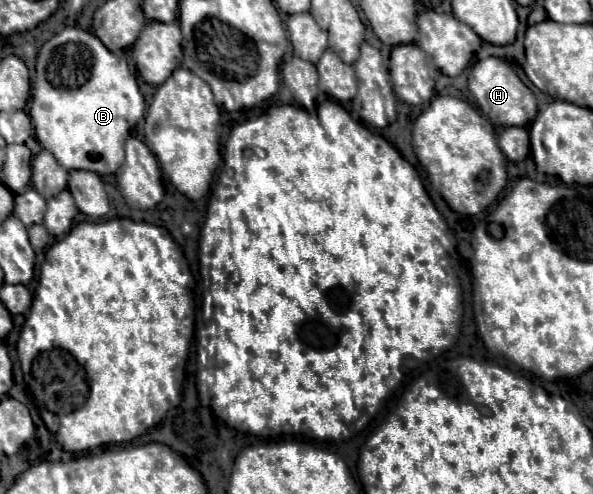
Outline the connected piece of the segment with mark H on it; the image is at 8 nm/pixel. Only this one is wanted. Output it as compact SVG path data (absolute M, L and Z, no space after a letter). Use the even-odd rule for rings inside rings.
M487 58L477 62L469 72L469 90L477 100L477 106L495 126L529 126L537 114L537 102L533 92L521 82L509 62L501 58Z

